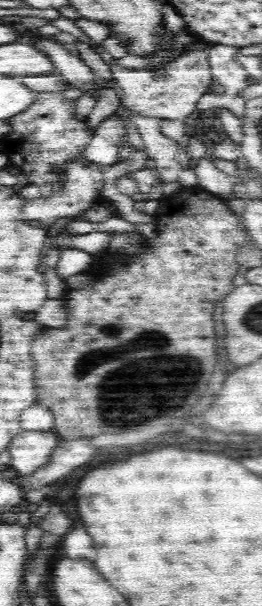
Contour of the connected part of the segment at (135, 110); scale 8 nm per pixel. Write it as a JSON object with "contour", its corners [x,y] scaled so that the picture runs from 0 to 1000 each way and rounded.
{"contour":[[[229,26],[218,31],[187,33],[191,40],[225,46],[229,53],[248,51],[279,58],[294,66],[324,69],[382,89],[385,96],[416,107],[431,130],[450,142],[469,147],[469,158],[458,163],[458,175],[481,185],[481,191],[576,191],[607,196],[660,196],[698,200],[721,191],[748,191],[748,175],[760,163],[782,155],[809,122],[790,99],[790,84],[802,69],[779,66],[752,68],[752,79],[729,89],[676,94],[656,104],[626,109],[615,117],[508,116],[492,112],[454,112],[439,106],[439,97],[385,74],[359,73],[344,63],[290,43],[275,31]]]}

